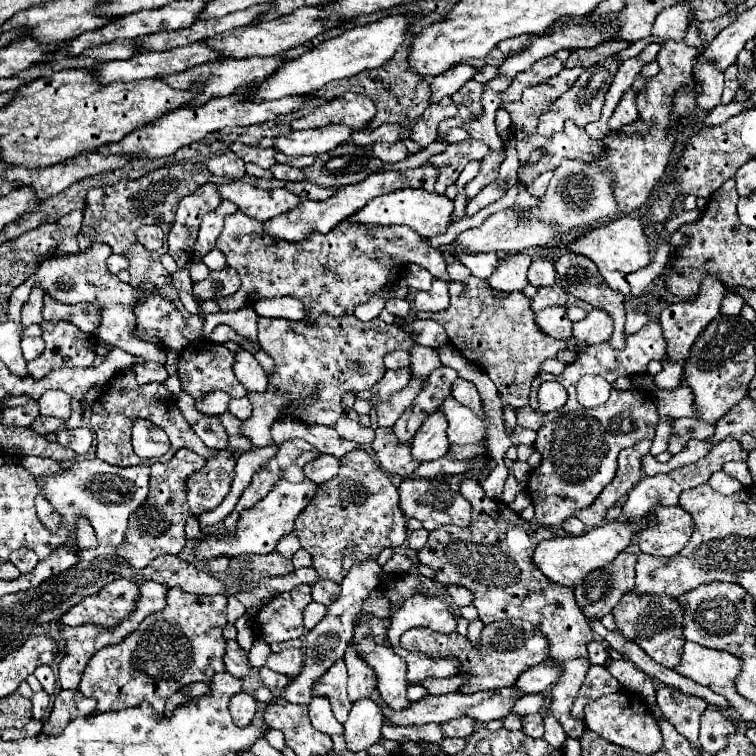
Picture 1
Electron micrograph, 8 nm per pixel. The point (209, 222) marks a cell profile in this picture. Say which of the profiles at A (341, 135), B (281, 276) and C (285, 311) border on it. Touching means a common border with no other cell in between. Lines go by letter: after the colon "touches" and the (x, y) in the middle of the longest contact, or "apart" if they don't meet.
A: apart
B: touches (223, 225)
C: apart

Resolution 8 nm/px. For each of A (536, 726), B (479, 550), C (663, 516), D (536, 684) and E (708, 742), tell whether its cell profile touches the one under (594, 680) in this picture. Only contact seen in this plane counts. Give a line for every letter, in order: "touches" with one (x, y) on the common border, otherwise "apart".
A: apart
B: touches (575, 697)
C: apart
D: apart
E: apart

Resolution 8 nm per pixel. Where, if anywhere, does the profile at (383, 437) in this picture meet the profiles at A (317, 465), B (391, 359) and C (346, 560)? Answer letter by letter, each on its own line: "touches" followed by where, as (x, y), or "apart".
A: apart
B: apart
C: touches (376, 462)

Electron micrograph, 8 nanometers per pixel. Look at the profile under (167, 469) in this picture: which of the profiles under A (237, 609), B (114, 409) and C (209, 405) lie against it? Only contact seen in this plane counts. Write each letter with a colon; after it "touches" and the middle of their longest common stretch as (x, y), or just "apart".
A: apart
B: touches (179, 449)
C: apart

